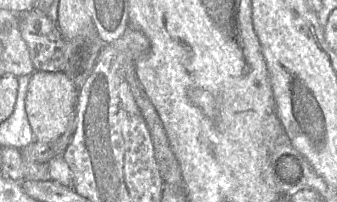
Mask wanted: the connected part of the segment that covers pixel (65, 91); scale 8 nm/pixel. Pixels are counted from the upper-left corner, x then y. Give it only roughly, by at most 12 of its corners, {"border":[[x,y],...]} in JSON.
{"border":[[63,72],[31,74],[25,110],[34,139],[66,131],[77,87]]}

